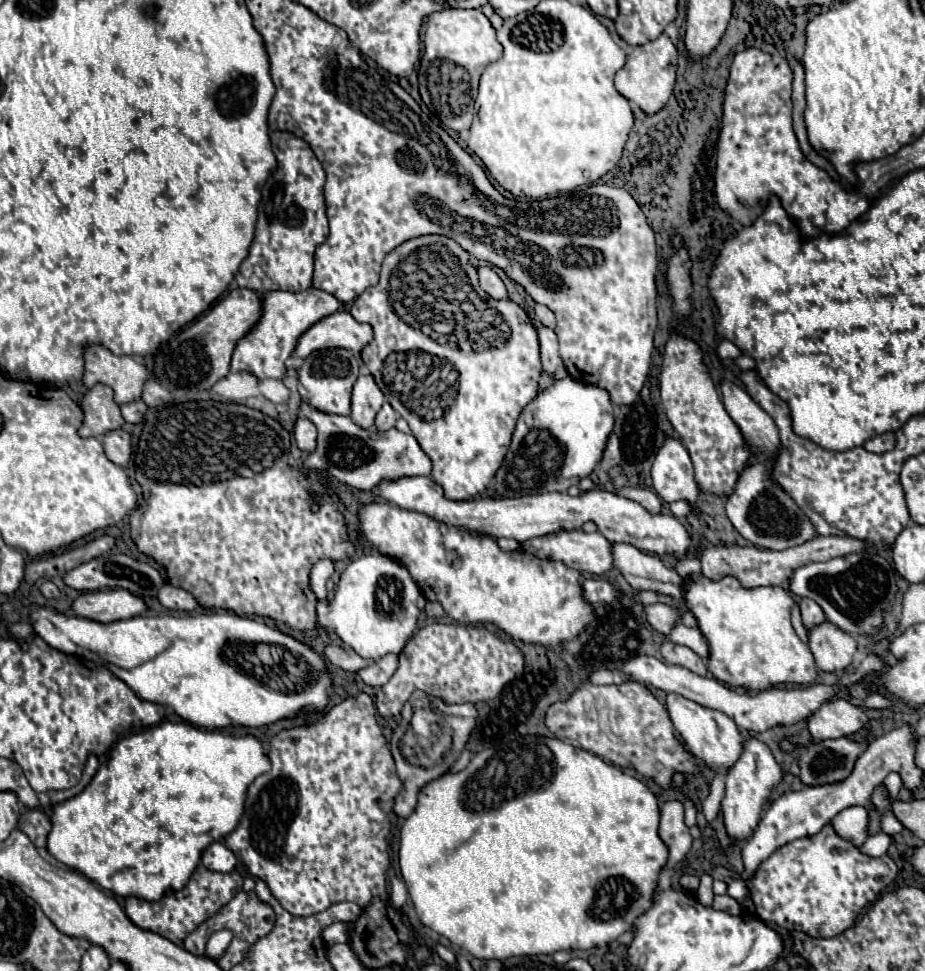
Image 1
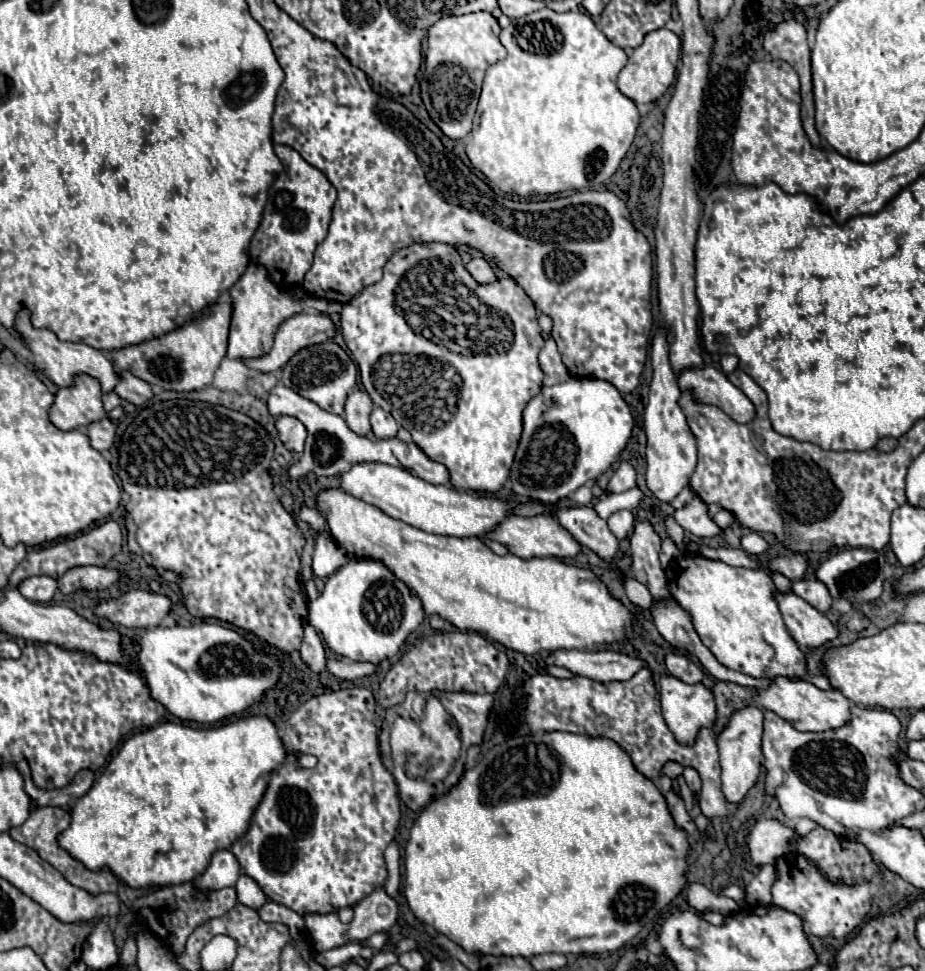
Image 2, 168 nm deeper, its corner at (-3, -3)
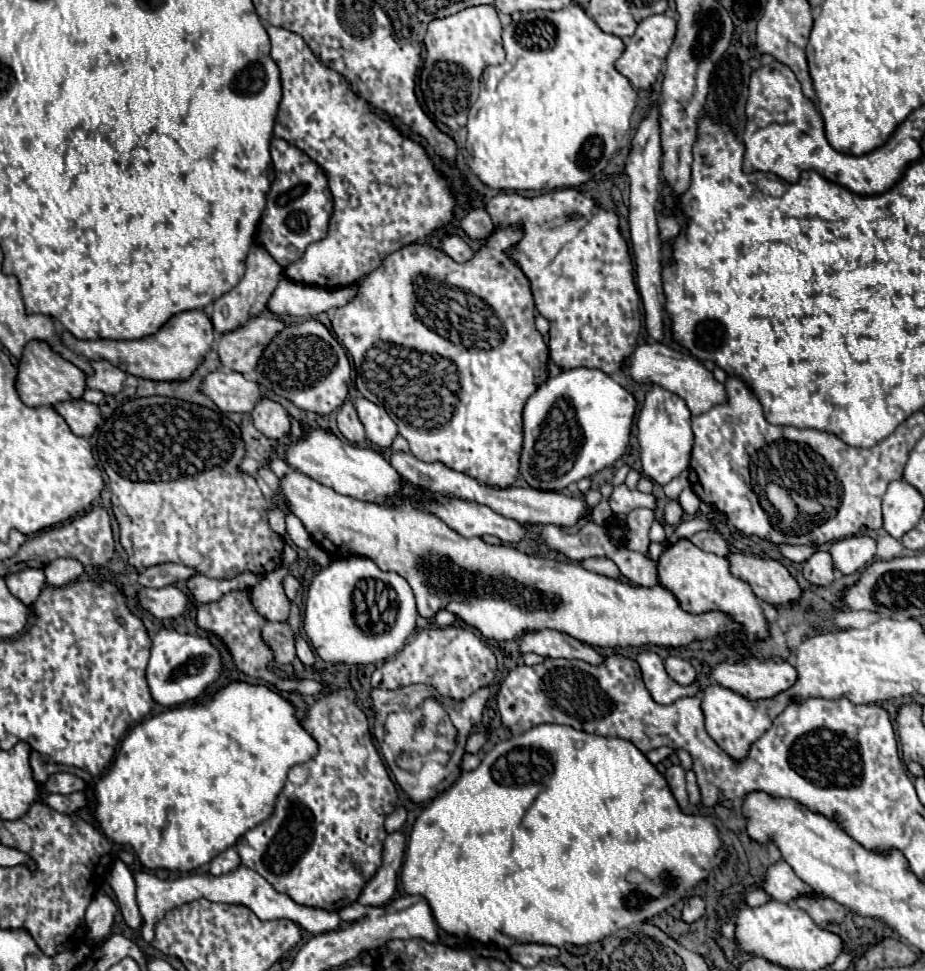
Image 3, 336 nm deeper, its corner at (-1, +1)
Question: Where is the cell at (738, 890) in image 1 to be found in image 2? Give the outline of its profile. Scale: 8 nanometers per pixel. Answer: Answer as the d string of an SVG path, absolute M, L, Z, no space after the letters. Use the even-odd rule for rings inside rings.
M765 865L761 871L751 879L751 883L745 887L747 891L747 903L749 905L771 905L771 887L777 881L775 865Z

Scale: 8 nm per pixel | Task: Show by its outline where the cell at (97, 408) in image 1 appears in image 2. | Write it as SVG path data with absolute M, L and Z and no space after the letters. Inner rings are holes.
M75 375L71 387L61 387L49 407L49 421L59 429L79 429L105 417L99 381L91 375Z

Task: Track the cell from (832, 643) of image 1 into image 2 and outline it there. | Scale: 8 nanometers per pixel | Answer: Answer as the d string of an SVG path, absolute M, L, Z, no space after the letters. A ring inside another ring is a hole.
M775 593L785 627L801 647L819 647L837 637L835 625L795 593Z

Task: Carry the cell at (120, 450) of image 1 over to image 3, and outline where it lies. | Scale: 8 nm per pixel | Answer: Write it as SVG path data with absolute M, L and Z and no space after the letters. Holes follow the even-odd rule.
M65 401L55 405L57 413L67 421L71 431L79 437L91 437L101 423L101 411L97 405L87 401Z

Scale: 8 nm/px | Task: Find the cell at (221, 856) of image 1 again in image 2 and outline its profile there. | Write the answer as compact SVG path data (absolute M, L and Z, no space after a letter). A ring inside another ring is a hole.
M227 849L217 851L211 859L211 865L205 869L203 875L199 875L193 883L201 891L215 891L215 889L225 889L233 887L235 881L239 879L239 863L235 855Z

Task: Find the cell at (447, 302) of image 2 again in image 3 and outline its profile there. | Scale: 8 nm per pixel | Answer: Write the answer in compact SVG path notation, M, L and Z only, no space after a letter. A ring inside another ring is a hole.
M511 227L505 231L493 231L489 237L489 247L483 247L481 251L475 253L475 257L467 263L457 263L453 261L447 253L429 247L429 245L409 245L403 247L389 257L373 271L369 273L357 287L357 295L343 307L335 309L335 317L331 319L335 335L341 339L341 343L347 347L347 351L353 357L355 363L355 385L359 393L369 399L375 405L383 405L389 413L389 417L397 423L399 433L409 441L411 453L419 461L441 461L453 471L461 471L471 475L473 479L491 485L491 487L509 487L513 485L515 477L519 475L519 453L521 453L521 443L523 443L523 421L521 421L521 411L529 395L535 393L535 389L547 379L547 359L549 359L549 349L541 337L541 333L535 329L535 303L533 295L529 289L529 281L523 275L523 271L505 255L505 251L515 245L521 239L519 229Z

